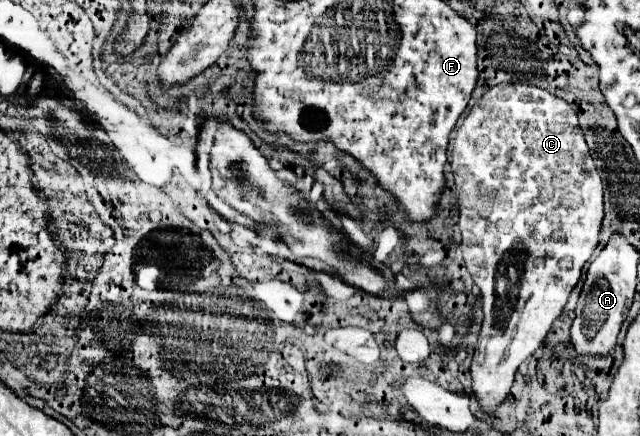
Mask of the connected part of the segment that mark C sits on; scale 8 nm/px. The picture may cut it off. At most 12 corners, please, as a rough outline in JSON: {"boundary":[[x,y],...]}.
{"boundary":[[491,87],[451,171],[487,413],[599,243],[577,111]]}

